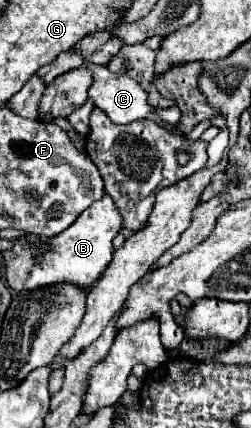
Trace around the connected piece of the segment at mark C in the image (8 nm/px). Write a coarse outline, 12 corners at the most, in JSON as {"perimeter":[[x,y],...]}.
{"perimeter":[[90,68],[90,100],[116,124],[146,118],[148,92],[128,74]]}

